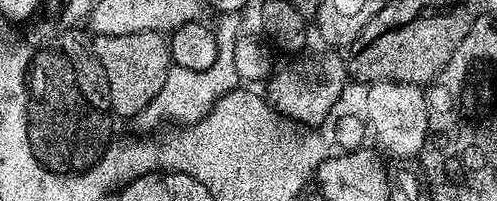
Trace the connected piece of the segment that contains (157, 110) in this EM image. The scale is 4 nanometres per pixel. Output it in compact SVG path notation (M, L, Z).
M224 26L220 30L217 29L216 35L218 38L216 62L206 71L190 71L187 68L171 67L169 76L164 82L164 89L160 90L153 102L138 117L138 123L142 127L152 128L168 120L189 126L205 117L220 97L233 91L239 85L240 79L233 58L236 34L230 27Z

